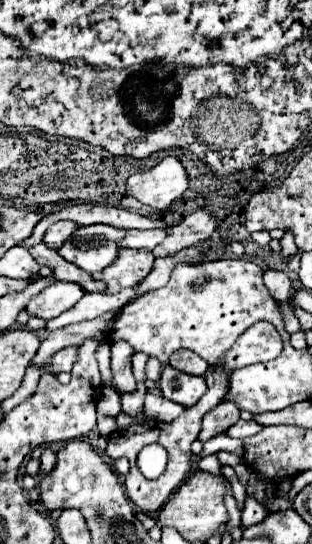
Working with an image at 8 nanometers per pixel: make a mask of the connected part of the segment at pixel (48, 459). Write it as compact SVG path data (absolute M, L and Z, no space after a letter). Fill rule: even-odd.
M45 448L43 452L43 456L40 458L40 469L43 472L42 478L47 476L47 468L51 468L51 466L55 466L57 462L56 453L54 453L50 448Z

